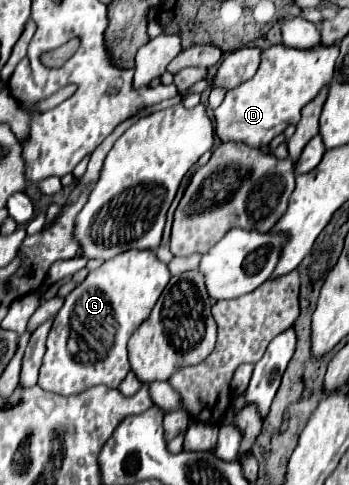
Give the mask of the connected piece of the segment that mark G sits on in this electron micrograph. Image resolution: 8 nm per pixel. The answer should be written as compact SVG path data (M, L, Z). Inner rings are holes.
M131 249L131 253L119 253L119 257L113 257L111 261L103 261L103 265L101 265L99 269L91 271L91 273L85 277L85 281L79 283L79 285L65 297L63 307L61 307L59 313L55 315L51 333L49 333L49 337L47 337L47 351L45 351L45 357L43 357L41 371L39 371L39 385L41 385L45 391L53 391L53 393L59 393L59 395L75 395L75 393L85 391L85 389L89 389L89 387L93 387L93 385L99 385L99 383L103 383L103 385L107 385L107 387L119 387L119 383L125 379L125 375L127 375L129 369L131 369L131 365L129 365L129 361L127 361L127 341L129 341L131 333L149 317L153 305L157 303L161 291L165 289L165 285L167 285L167 281L169 281L169 277L171 277L169 267L157 259L155 251L149 251L149 249L143 249L143 251Z

